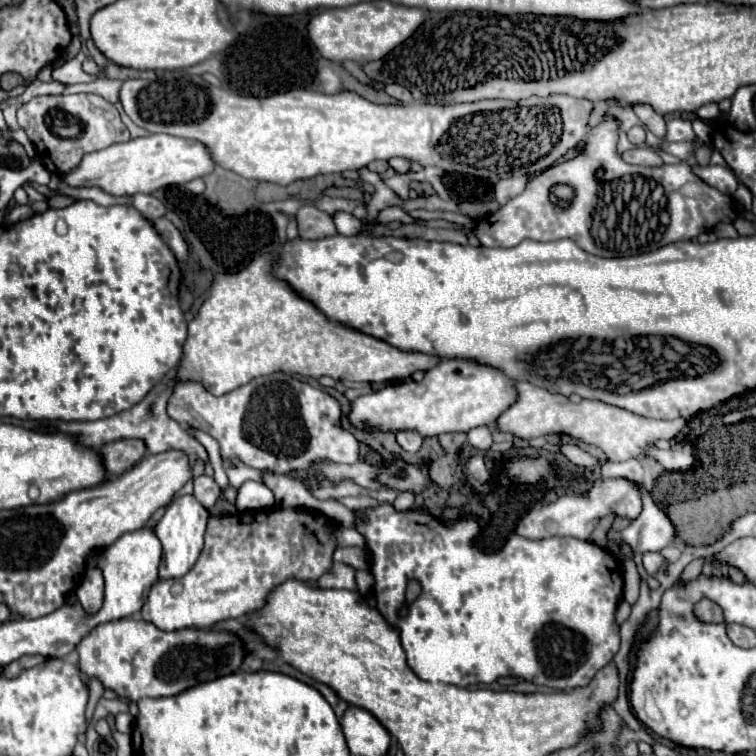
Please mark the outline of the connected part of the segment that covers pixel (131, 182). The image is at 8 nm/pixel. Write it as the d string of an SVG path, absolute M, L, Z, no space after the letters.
M160 133L160 135L130 139L126 143L116 143L96 153L88 153L82 157L80 165L72 169L72 173L62 175L62 181L68 187L100 187L102 191L118 197L118 195L154 193L156 189L168 185L182 185L186 181L208 175L212 169L214 163L202 143Z

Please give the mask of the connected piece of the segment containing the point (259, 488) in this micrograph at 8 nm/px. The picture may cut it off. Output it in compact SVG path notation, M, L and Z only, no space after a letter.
M246 481L238 489L238 511L270 511L274 507L272 491L260 481Z

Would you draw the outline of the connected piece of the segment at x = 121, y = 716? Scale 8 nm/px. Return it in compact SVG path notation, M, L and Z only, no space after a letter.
M118 713L116 715L116 729L120 733L130 733L132 731L132 721L134 721L134 717L130 713Z

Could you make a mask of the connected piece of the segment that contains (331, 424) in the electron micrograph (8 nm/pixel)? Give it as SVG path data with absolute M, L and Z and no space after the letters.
M274 373L270 377L258 377L250 383L234 389L232 393L214 397L204 393L200 383L180 383L174 387L168 399L168 415L180 425L192 425L212 435L222 449L222 457L240 457L244 465L260 471L286 473L290 469L306 469L316 459L330 459L334 463L356 463L358 461L358 441L350 431L340 427L340 403L326 391L316 389L292 375Z

